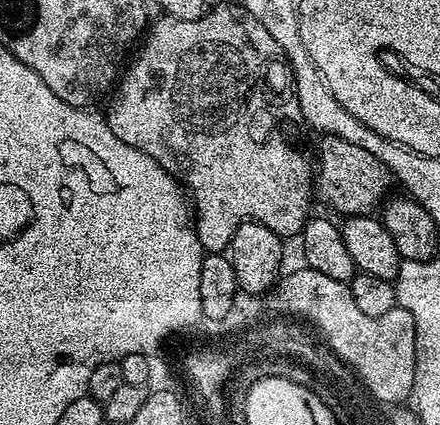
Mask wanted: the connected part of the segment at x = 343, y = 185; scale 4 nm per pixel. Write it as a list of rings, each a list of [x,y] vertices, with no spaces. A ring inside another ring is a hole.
[[[323,136],[322,146],[316,157],[316,193],[322,196],[326,205],[331,205],[336,212],[346,217],[360,217],[375,212],[387,200],[392,174],[372,151],[364,151],[364,147],[356,147],[356,143],[348,143],[348,139]]]

